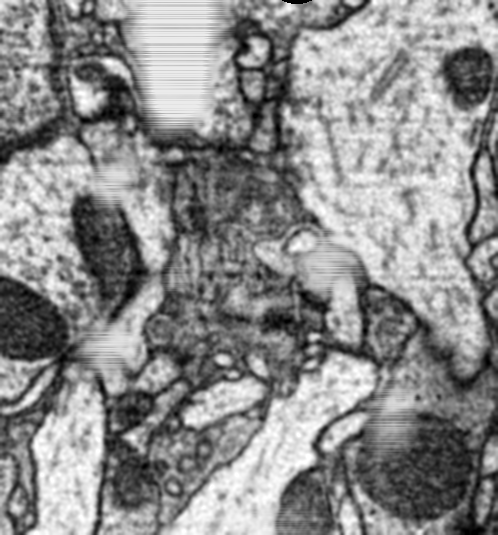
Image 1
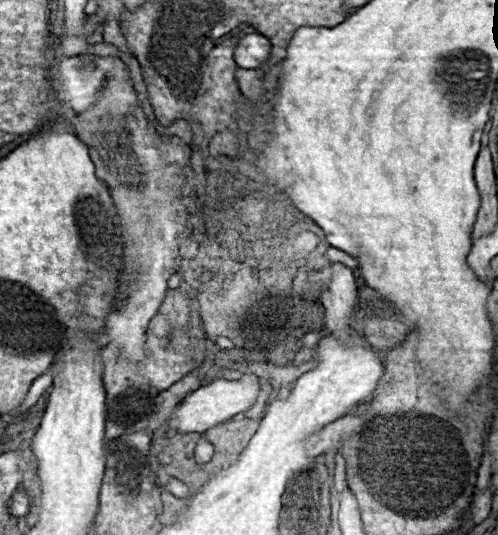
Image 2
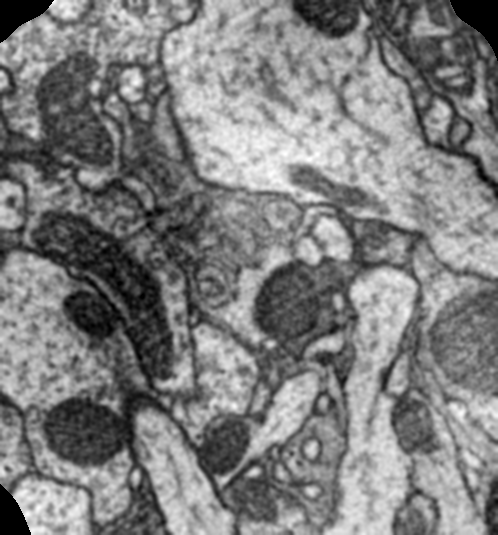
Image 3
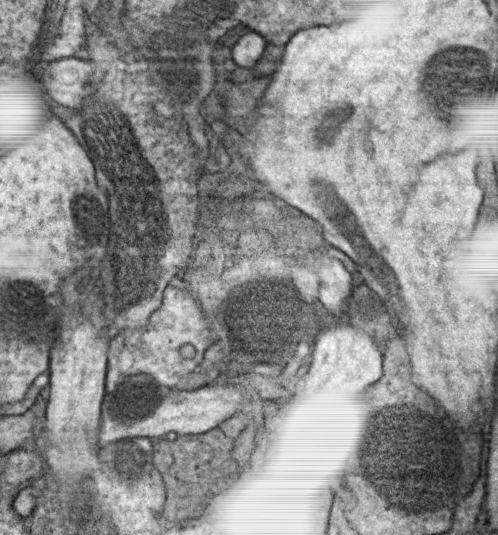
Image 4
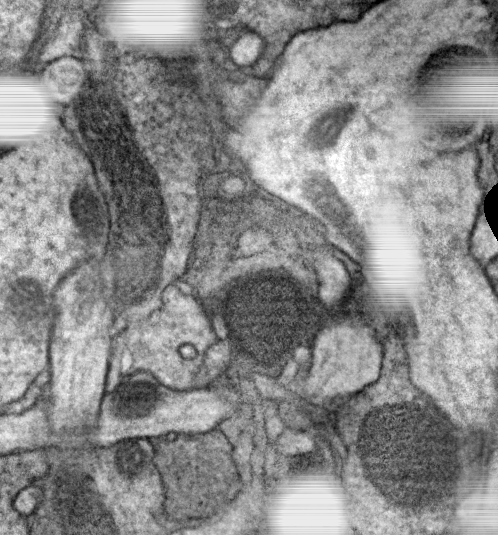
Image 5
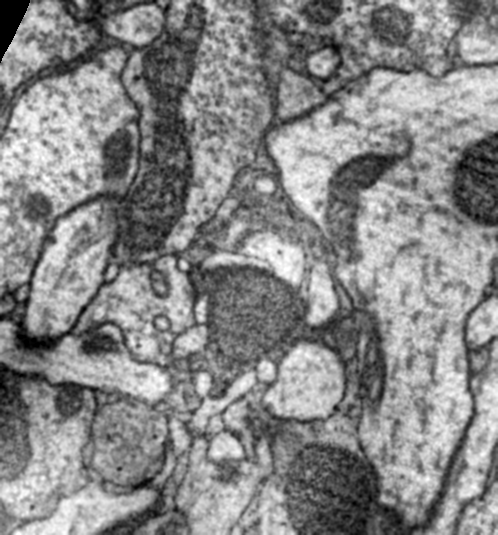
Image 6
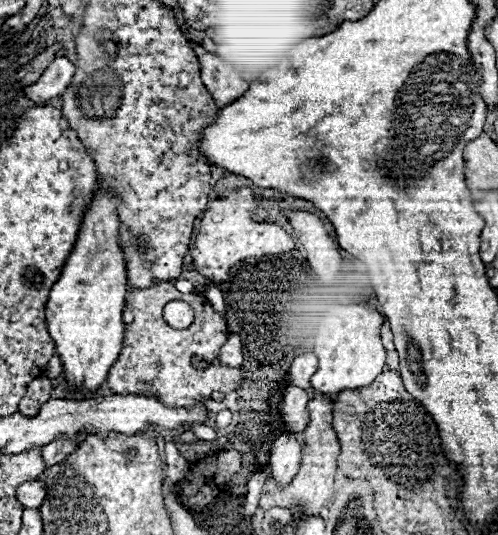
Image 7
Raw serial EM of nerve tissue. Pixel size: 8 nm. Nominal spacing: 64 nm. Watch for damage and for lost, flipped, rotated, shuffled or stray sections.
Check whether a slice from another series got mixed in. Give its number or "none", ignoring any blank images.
none

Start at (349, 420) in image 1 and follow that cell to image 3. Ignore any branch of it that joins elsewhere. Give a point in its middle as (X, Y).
(398, 383)

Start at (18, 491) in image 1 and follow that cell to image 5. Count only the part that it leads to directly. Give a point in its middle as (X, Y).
(27, 503)

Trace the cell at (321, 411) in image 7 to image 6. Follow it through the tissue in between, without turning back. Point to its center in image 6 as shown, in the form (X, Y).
(213, 497)

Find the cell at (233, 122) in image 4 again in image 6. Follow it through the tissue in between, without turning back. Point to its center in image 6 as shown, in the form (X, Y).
(297, 97)

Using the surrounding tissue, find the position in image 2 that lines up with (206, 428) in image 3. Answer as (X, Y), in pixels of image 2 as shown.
(126, 379)

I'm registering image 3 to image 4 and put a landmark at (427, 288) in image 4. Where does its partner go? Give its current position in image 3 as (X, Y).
(410, 189)

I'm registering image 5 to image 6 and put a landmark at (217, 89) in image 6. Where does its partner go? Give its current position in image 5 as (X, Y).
(155, 113)

